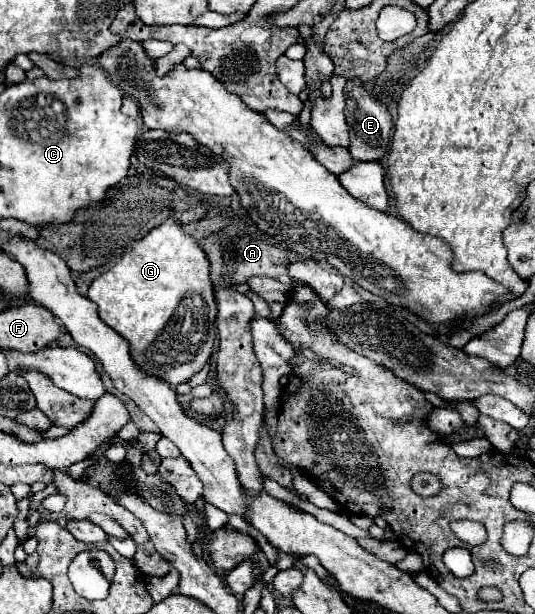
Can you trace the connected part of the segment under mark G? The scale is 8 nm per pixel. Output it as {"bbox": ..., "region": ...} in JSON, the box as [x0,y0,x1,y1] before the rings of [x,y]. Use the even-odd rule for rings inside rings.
{"bbox":[88,219,218,385],"region":[[[166,219],[162,225],[154,227],[144,239],[140,239],[132,251],[128,251],[114,267],[98,275],[88,289],[88,299],[98,305],[98,315],[116,333],[120,333],[130,343],[132,359],[152,375],[166,379],[170,385],[180,385],[188,381],[196,371],[204,367],[212,355],[214,341],[218,337],[216,329],[216,301],[212,295],[212,281],[208,271],[208,257],[200,249],[198,241],[188,235],[178,219]]]}

